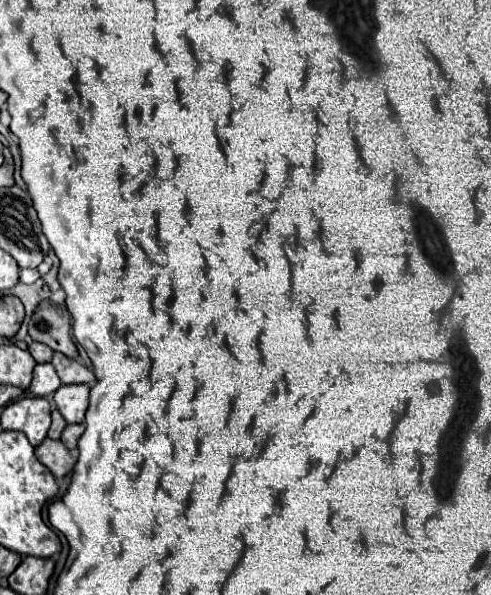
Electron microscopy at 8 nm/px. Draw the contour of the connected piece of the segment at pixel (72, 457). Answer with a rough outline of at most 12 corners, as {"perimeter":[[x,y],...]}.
{"perimeter":[[45,438],[35,448],[35,456],[63,478],[73,470],[77,454],[61,440]]}

